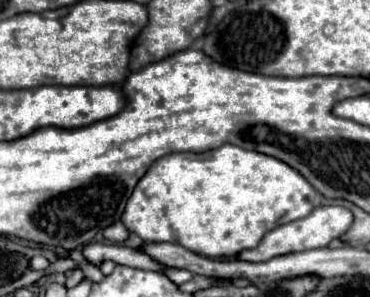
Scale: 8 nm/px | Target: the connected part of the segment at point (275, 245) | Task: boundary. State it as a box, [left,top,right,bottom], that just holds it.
[237,205,353,263]

